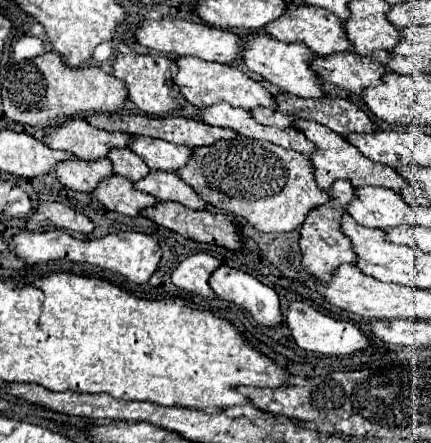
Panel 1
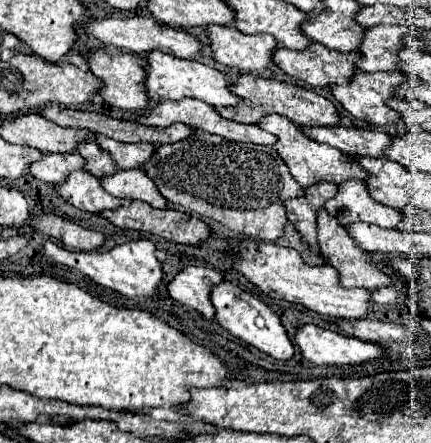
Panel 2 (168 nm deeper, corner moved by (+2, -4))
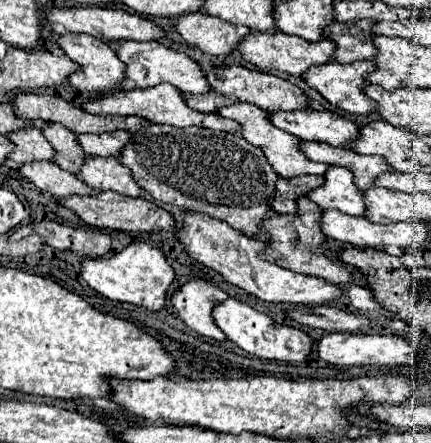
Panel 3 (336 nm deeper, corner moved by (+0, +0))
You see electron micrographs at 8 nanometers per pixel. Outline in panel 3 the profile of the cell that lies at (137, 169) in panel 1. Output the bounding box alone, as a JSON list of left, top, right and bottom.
[41,124,85,174]

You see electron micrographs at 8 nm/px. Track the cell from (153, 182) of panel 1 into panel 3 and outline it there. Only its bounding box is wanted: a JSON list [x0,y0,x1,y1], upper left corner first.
[79,156,141,196]

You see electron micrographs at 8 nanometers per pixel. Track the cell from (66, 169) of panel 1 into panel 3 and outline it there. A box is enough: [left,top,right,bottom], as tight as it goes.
[7,126,55,164]

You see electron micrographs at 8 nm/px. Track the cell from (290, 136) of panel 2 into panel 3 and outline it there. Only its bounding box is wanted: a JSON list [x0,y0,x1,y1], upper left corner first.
[217,104,327,178]

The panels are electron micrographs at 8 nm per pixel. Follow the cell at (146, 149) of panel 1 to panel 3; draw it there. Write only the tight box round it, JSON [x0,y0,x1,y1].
[79,132,129,156]

